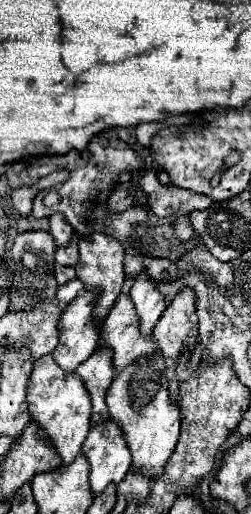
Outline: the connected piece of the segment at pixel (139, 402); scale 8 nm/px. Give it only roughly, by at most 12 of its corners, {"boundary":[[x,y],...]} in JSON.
{"boundary":[[143,357],[107,393],[133,467],[159,479],[179,441],[165,359]]}

